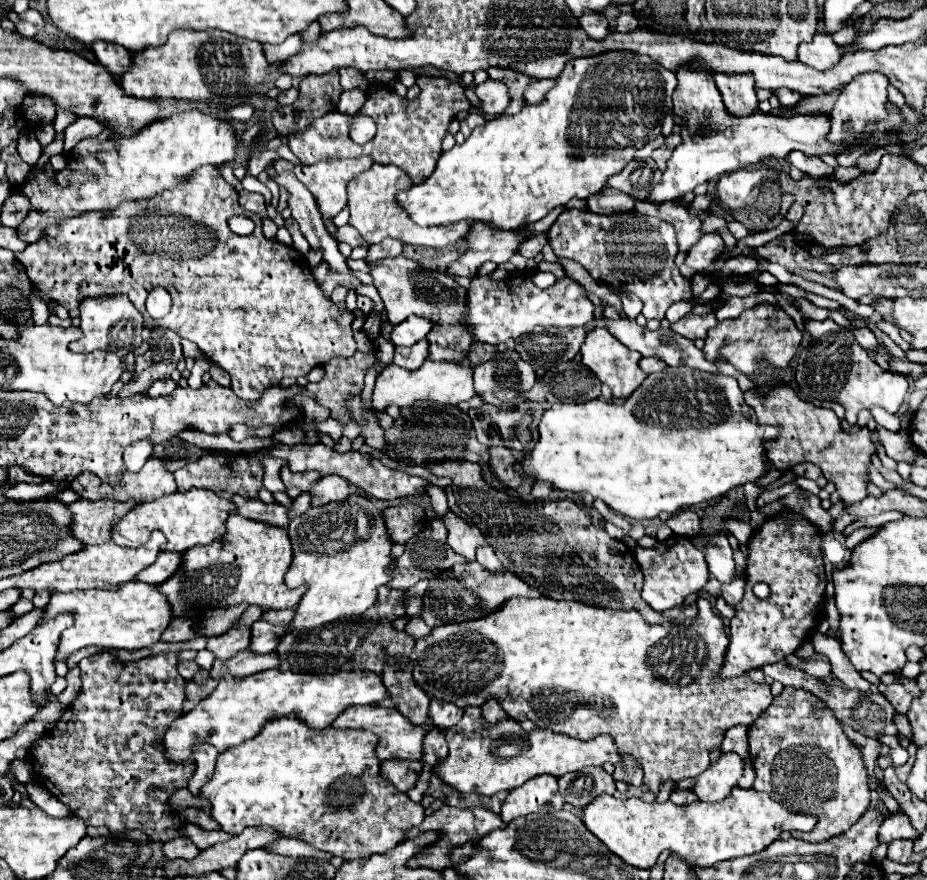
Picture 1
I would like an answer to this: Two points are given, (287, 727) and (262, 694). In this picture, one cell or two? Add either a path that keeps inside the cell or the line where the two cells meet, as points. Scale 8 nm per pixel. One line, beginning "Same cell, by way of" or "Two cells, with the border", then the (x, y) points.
Two cells, with the border (257, 733), (260, 731), (261, 725), (268, 723), (270, 720), (289, 717), (293, 714), (297, 715), (303, 723), (306, 723), (308, 728), (315, 729)

